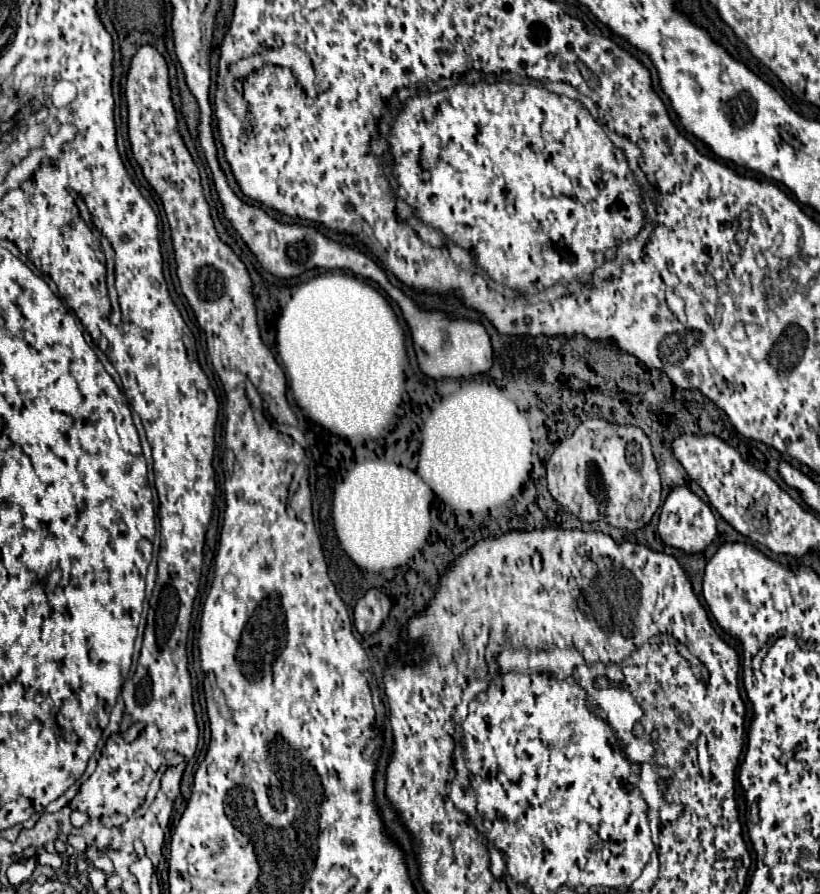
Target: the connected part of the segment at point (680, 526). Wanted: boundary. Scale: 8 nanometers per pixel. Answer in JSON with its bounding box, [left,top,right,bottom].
[657,487,717,553]

